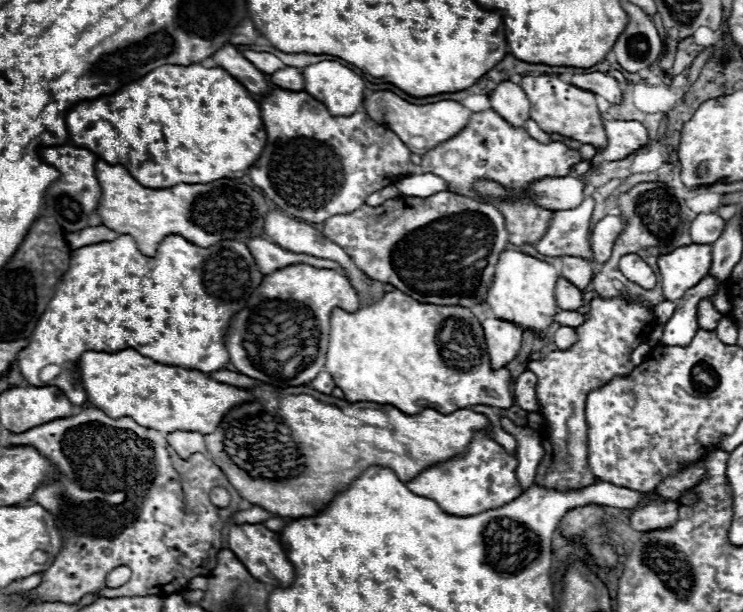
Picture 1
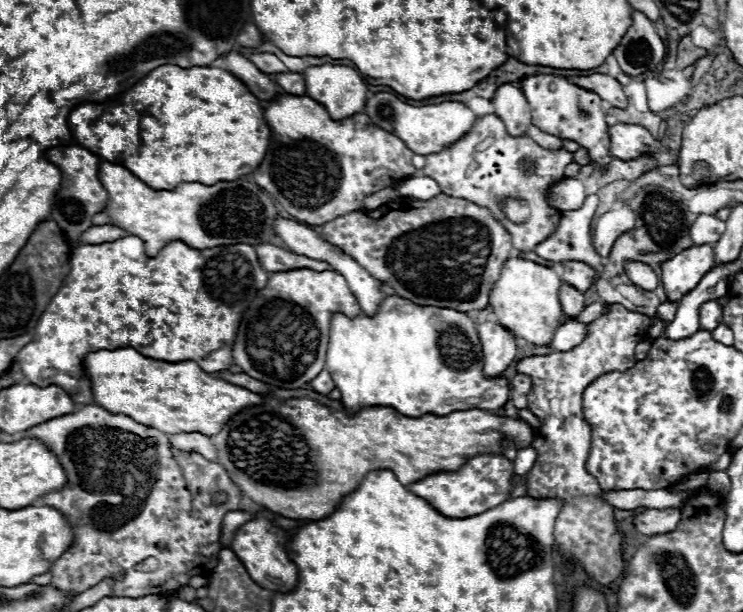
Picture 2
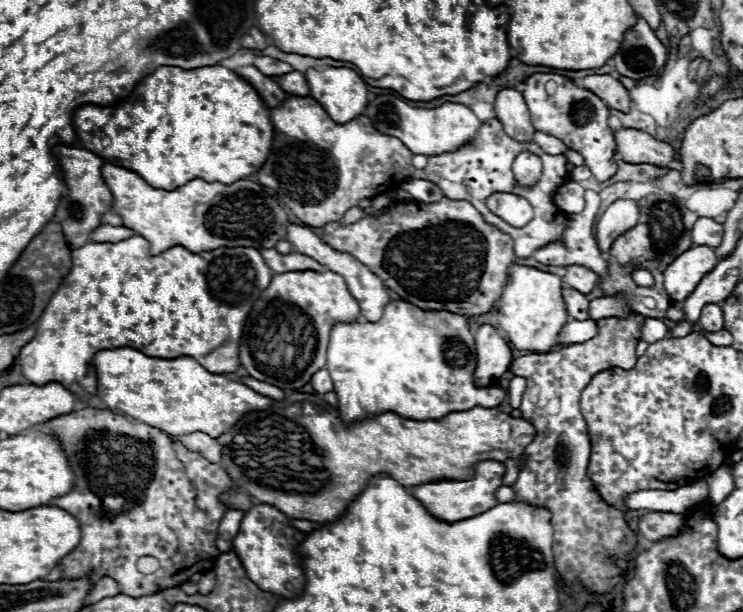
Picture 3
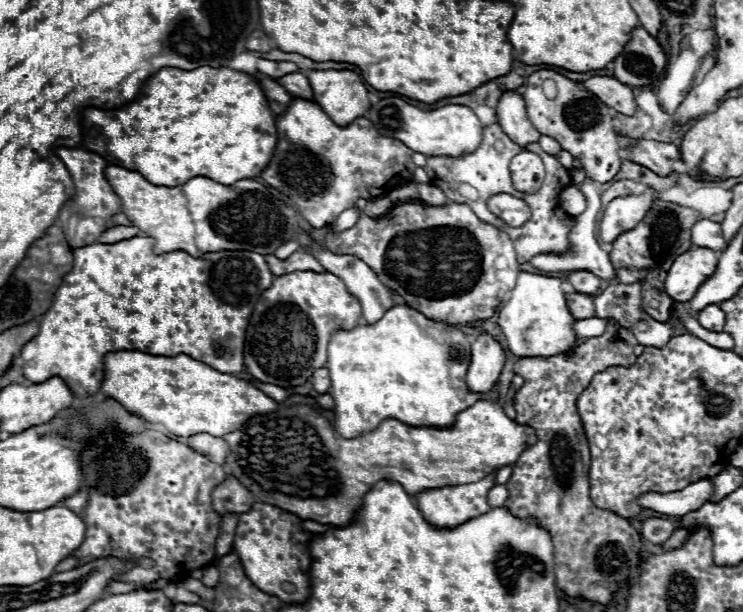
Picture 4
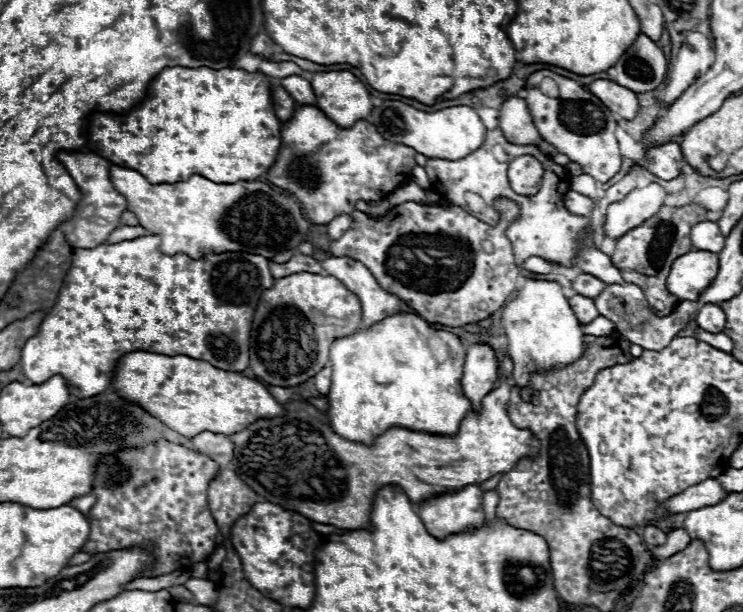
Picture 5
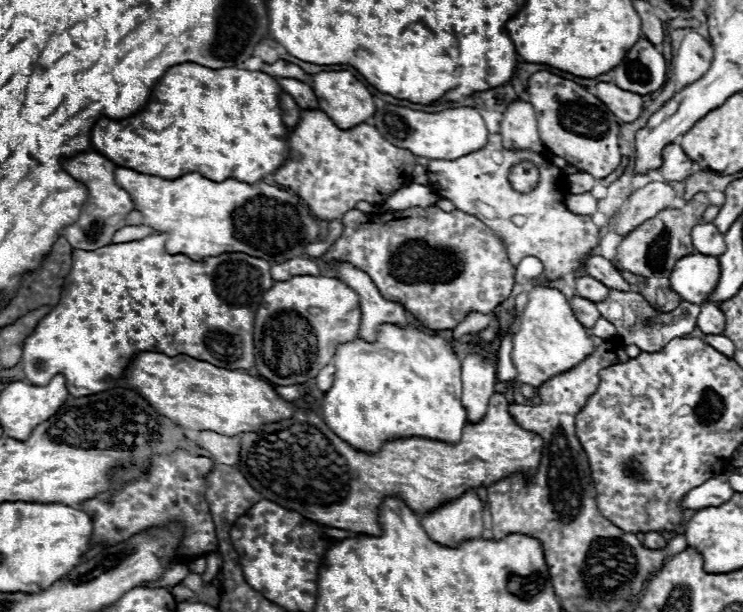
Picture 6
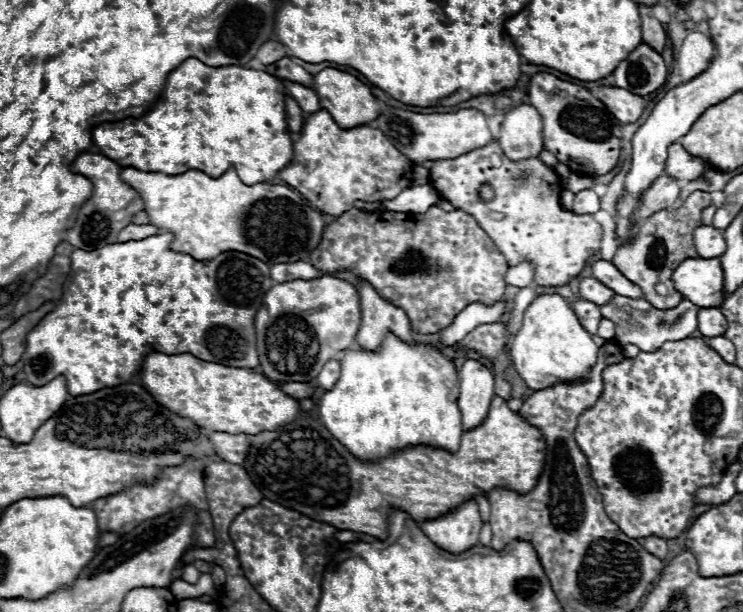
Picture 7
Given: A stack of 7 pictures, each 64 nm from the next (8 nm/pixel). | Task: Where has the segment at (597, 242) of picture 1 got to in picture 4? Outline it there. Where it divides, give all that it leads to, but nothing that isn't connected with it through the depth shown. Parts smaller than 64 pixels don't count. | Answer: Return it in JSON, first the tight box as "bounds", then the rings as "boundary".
{"bounds":[600,192,654,244],"boundary":[[[644,192],[642,196],[624,196],[612,200],[600,220],[600,240],[604,244],[612,244],[622,232],[634,228],[634,224],[638,224],[638,220],[642,220],[642,216],[646,216],[650,210],[654,198],[654,192]]]}

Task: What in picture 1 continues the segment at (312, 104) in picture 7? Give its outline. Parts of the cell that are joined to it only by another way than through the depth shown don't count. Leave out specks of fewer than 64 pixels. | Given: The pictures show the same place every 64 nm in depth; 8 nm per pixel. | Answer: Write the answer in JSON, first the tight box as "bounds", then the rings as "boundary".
{"bounds":[270,66,304,92],"boundary":[[[286,66],[286,68],[270,74],[270,82],[276,84],[278,88],[282,88],[282,90],[294,90],[294,92],[304,90],[302,74],[300,74],[300,70],[294,68],[294,66]]]}

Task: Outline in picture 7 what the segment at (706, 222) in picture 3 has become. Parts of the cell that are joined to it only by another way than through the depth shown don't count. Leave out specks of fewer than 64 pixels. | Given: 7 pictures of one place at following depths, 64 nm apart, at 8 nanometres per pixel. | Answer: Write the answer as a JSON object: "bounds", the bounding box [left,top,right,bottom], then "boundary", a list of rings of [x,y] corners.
{"bounds":[694,226,726,258],"boundary":[[[698,226],[694,228],[694,248],[702,258],[718,258],[726,252],[726,242],[722,230],[714,226]]]}

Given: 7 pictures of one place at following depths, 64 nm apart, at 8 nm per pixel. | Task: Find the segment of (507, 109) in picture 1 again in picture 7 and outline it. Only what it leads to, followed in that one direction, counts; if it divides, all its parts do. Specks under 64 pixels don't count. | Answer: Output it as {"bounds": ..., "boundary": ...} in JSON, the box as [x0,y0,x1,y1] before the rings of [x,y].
{"bounds":[498,104,544,160],"boundary":[[[520,104],[506,112],[498,142],[510,160],[522,160],[522,156],[538,156],[544,150],[544,144],[542,118],[536,108],[530,104]]]}

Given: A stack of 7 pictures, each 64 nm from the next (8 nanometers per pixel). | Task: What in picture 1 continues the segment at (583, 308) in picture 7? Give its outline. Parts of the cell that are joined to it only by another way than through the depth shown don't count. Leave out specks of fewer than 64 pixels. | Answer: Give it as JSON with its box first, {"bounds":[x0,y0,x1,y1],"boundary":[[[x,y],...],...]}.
{"bounds":[554,276,582,310],"boundary":[[[558,276],[556,280],[554,298],[556,298],[558,308],[562,310],[578,310],[582,306],[582,290],[576,288],[572,282],[568,282],[562,276]]]}

